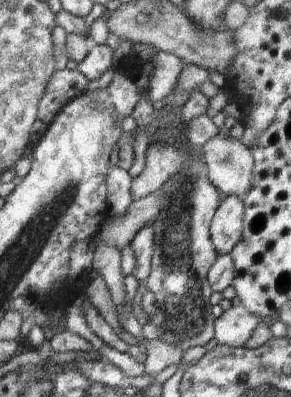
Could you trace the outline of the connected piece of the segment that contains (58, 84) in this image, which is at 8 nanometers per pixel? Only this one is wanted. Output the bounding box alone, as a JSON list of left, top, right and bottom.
[30,68,89,148]

